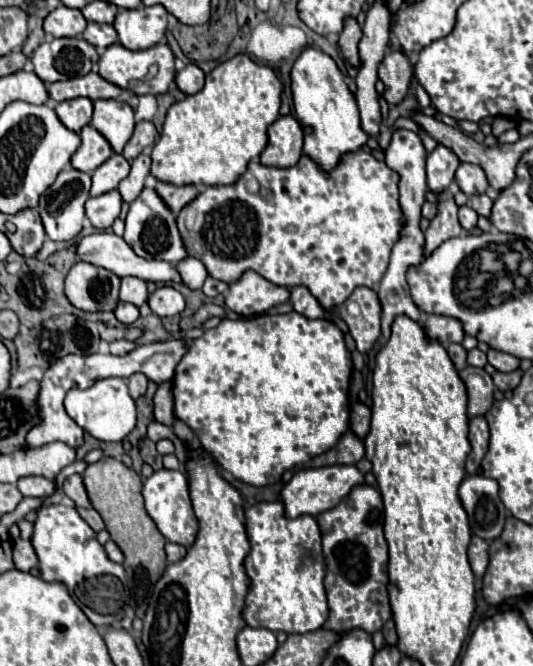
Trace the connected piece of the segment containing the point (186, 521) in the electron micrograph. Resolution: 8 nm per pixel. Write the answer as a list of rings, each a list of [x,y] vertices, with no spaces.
[[[157,470],[153,476],[147,478],[143,486],[143,498],[145,498],[145,510],[157,524],[159,532],[175,544],[181,544],[189,548],[195,542],[197,536],[197,518],[191,508],[189,500],[189,486],[187,486],[187,476],[179,470]]]

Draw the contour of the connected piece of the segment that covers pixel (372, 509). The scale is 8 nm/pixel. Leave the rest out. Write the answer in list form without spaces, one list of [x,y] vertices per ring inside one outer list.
[[[369,484],[355,486],[335,508],[315,516],[325,558],[325,594],[329,618],[323,628],[333,632],[361,628],[369,634],[383,628],[391,618],[387,594],[387,542],[383,538],[383,500]]]

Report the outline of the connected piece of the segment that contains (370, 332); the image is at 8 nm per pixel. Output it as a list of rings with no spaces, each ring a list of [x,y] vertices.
[[[361,286],[351,294],[349,300],[353,300],[361,306],[361,314],[351,316],[347,312],[345,304],[341,304],[339,316],[347,322],[349,332],[353,336],[353,340],[357,342],[357,350],[367,352],[373,348],[373,344],[377,342],[377,338],[381,334],[381,304],[379,304],[377,292],[373,288]]]

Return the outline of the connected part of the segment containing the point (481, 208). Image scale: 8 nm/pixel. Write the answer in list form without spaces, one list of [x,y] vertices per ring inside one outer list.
[[[475,194],[469,198],[469,206],[479,214],[479,216],[489,216],[491,214],[491,198],[487,194]]]

